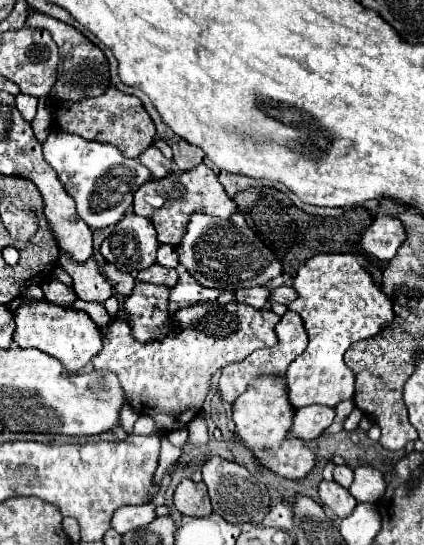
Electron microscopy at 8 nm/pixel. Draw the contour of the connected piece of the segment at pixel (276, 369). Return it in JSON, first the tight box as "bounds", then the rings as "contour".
{"bounds":[220,311,308,403],"contour":[[[286,311],[286,313],[282,315],[280,323],[276,325],[274,331],[276,331],[276,337],[278,337],[278,343],[276,343],[274,347],[270,347],[270,349],[258,349],[258,351],[250,353],[244,361],[234,363],[234,365],[228,365],[228,367],[222,369],[220,395],[222,395],[224,401],[232,403],[232,401],[246,389],[246,385],[248,385],[252,379],[260,377],[260,375],[286,375],[286,367],[288,367],[288,365],[306,349],[306,345],[308,345],[308,335],[306,335],[306,331],[304,331],[304,327],[302,327],[302,319],[300,319],[296,313],[292,313],[292,311]]]}

